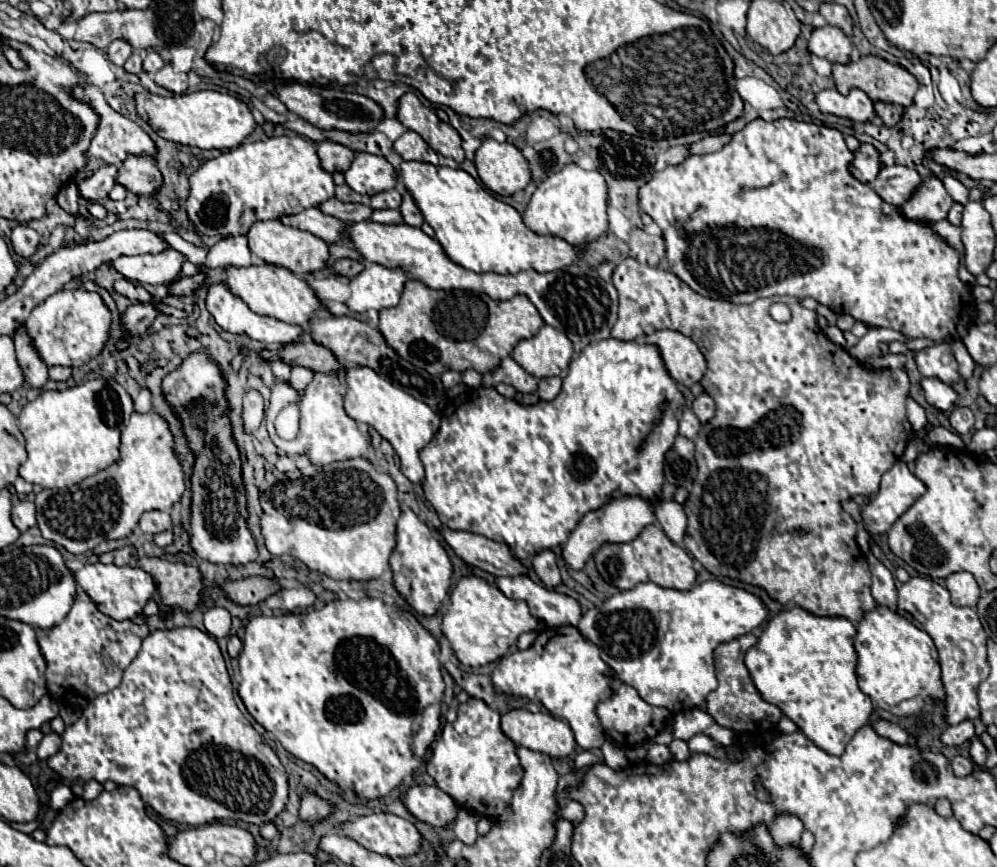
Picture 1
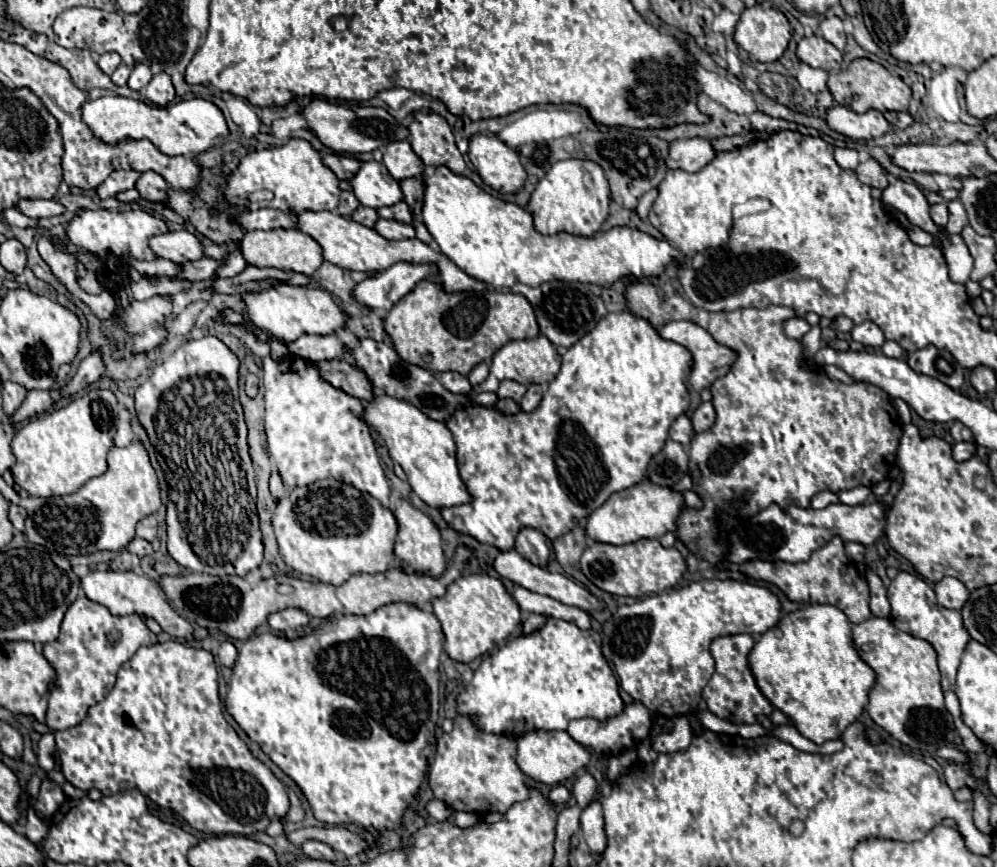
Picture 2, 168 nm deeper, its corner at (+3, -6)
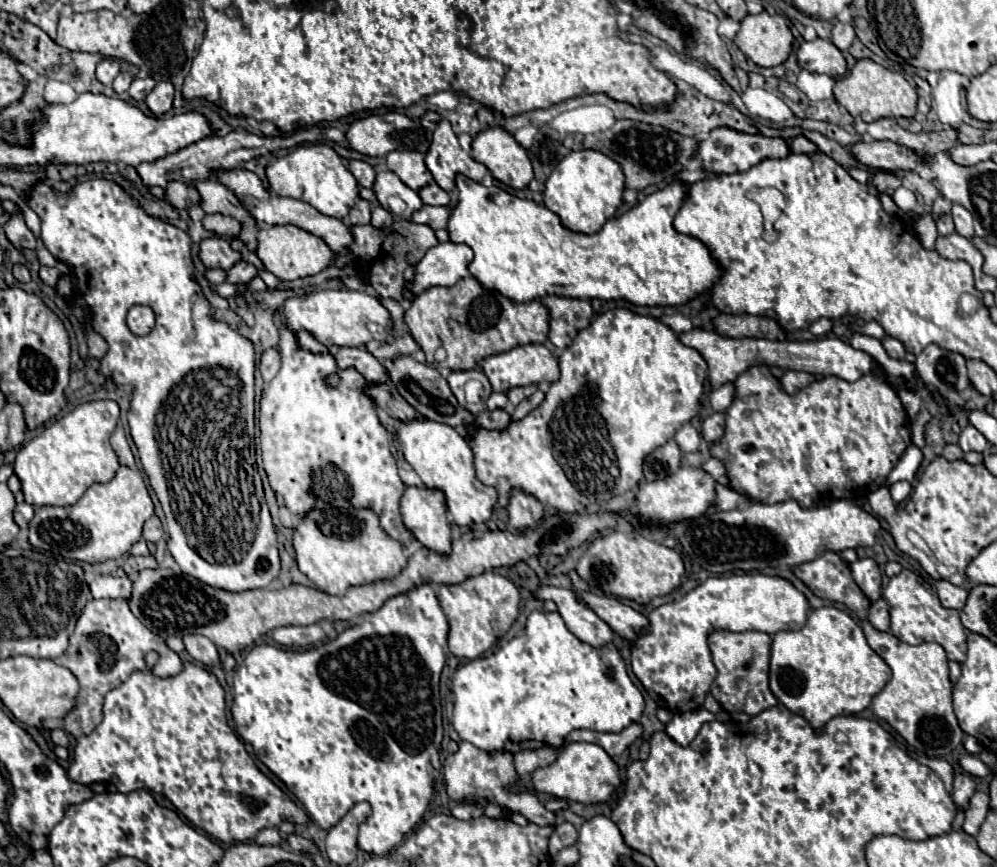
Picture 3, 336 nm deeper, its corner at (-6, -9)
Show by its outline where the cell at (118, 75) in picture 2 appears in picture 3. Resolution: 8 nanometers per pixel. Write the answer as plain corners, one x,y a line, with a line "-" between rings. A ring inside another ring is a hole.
119,73
117,77
115,77
115,81
113,81
113,89
115,89
115,93
125,93
127,89
129,89
129,85
131,85
131,81
133,81
133,77
129,75
129,73

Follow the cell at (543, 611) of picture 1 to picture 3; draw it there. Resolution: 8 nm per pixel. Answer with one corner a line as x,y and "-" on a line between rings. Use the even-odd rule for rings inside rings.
541,585
535,591
537,599
553,599
557,603
557,609
567,625
567,629
577,635
581,641
593,645
593,647
603,647
613,639
611,627
597,617
597,613
587,607
581,599
577,601
577,595
571,589
559,589
559,587
549,587

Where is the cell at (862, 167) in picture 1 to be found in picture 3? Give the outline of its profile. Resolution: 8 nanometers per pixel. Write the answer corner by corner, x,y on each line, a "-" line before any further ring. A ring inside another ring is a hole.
877,171
875,177
873,177
873,185
879,193
887,193
887,195
893,195
893,191
901,185
901,179
895,177
893,173
887,173
887,171

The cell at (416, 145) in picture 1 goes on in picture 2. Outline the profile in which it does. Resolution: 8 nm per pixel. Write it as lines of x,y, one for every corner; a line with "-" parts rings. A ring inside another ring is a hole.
392,142
384,152
384,164
396,178
418,178
424,172
424,162
414,154
410,142

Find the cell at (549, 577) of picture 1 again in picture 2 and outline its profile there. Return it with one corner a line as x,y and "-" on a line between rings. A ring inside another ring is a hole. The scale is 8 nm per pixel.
522,528
516,538
516,550
522,558
532,562
534,566
546,568
550,548
546,544
546,536
534,528

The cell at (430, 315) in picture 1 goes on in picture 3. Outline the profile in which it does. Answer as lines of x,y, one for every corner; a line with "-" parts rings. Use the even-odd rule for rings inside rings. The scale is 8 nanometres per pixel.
465,277
455,287
431,287
417,295
405,313
405,323
425,351
427,363
433,363
437,347
445,347
447,361
443,365
451,371
465,371
495,353
505,353
527,343
545,343
549,311
541,301
517,303
497,291
485,289
475,277

